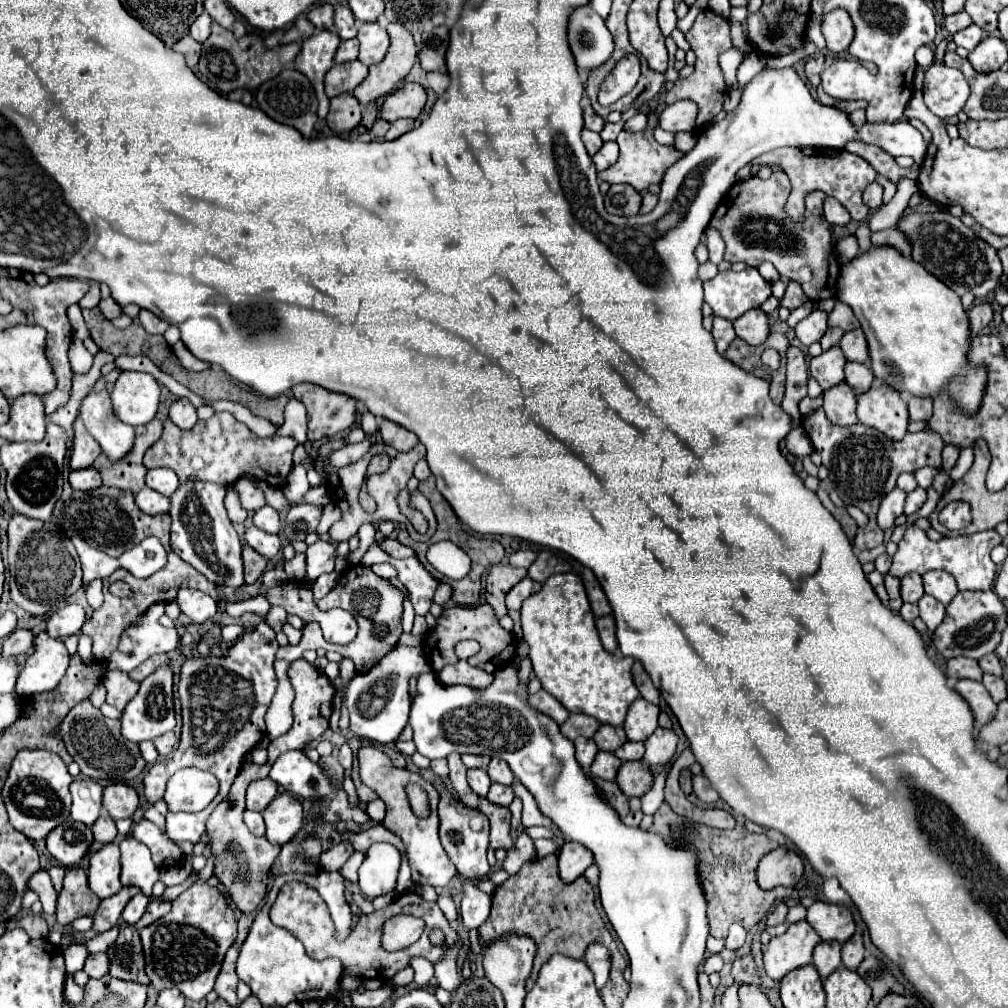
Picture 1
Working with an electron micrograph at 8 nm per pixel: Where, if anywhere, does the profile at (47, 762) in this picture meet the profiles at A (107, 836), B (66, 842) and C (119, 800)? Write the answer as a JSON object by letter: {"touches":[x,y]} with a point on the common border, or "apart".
{"A":"apart","B":{"touches":[57,825]},"C":"apart"}

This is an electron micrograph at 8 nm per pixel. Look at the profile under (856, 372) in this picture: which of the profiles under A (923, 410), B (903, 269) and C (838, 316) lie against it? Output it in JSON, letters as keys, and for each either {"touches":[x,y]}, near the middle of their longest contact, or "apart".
{"A":"apart","B":{"touches":[873,374]},"C":"apart"}

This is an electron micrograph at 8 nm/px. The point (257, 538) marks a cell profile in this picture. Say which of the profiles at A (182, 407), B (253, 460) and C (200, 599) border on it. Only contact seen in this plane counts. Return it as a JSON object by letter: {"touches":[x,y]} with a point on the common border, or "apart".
{"A":"apart","B":"apart","C":"apart"}

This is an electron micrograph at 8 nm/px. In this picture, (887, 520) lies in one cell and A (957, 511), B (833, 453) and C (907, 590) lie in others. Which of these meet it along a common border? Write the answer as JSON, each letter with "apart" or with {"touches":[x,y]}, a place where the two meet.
{"A":"apart","B":{"touches":[878,509]},"C":"apart"}

